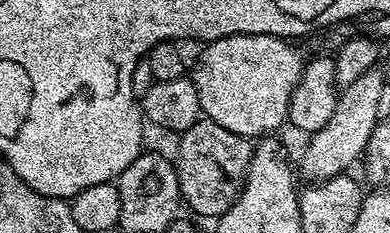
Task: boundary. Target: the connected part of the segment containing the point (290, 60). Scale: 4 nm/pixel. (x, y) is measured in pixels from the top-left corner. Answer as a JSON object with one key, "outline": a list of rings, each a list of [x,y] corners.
{"outline":[[[229,35],[223,39],[212,39],[205,44],[198,64],[193,64],[192,78],[196,93],[200,97],[202,115],[224,125],[237,135],[266,137],[288,123],[288,105],[292,93],[302,76],[304,56],[294,48],[293,42],[277,39],[274,35]]]}

